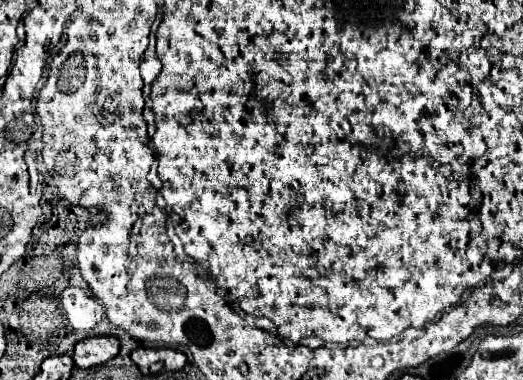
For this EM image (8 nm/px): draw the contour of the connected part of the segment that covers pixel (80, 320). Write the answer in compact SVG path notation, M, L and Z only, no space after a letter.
M75 286L65 288L61 292L59 300L61 300L61 308L63 308L69 324L75 330L91 330L105 316L103 306L95 298L85 294L81 288L75 288Z

